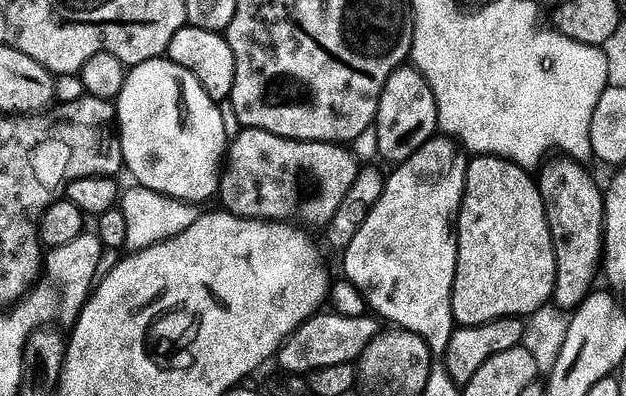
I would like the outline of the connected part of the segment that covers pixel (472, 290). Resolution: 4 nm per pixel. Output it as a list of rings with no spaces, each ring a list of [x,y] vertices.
[[[475,157],[464,170],[465,190],[456,221],[458,263],[454,294],[450,308],[459,327],[478,327],[502,319],[517,319],[520,314],[534,316],[554,296],[558,265],[550,222],[546,218],[546,202],[539,183],[534,183],[525,169],[503,157]]]

